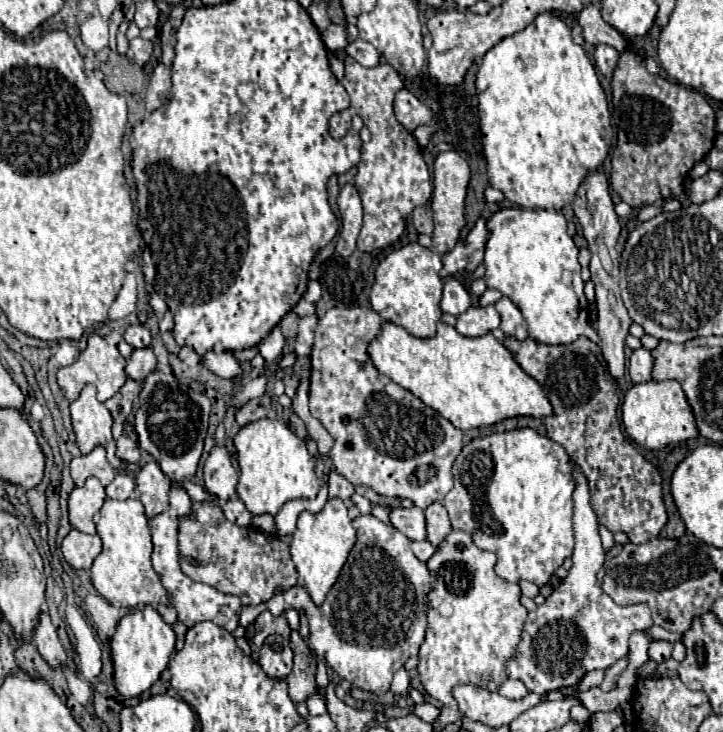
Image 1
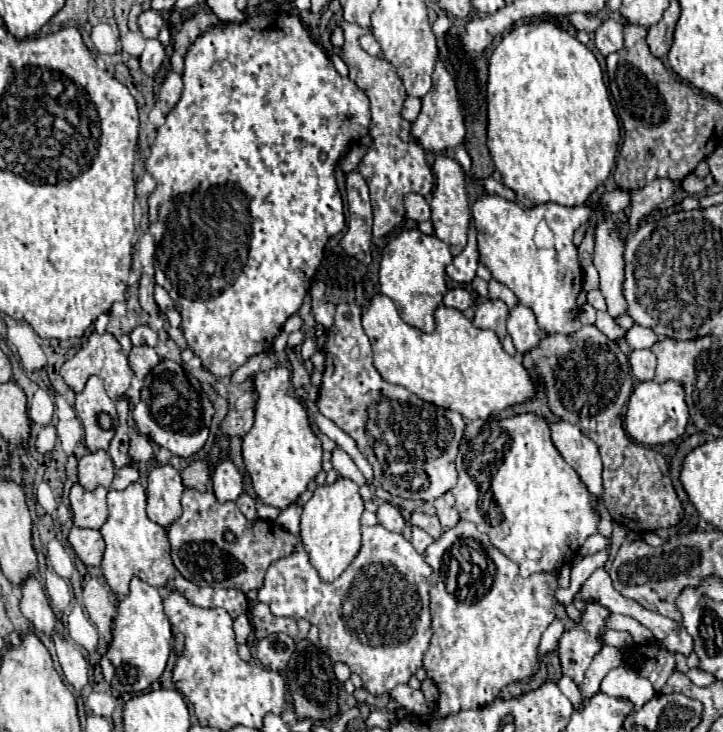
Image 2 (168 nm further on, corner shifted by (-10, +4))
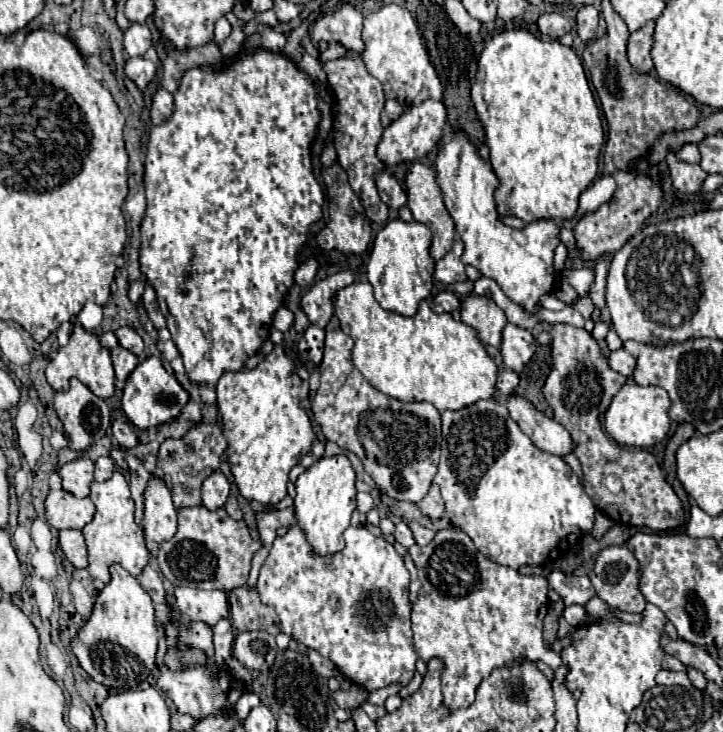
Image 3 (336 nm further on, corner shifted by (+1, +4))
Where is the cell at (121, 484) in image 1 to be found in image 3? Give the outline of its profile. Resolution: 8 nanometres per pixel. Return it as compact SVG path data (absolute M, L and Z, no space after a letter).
M103 456L103 458L99 458L95 462L95 480L97 482L109 480L113 476L113 472L115 472L115 464L113 464L113 460L109 456Z

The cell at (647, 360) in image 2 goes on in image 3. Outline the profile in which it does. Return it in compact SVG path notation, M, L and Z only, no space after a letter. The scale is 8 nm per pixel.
M621 348L621 350L615 350L615 352L609 354L609 366L615 372L623 374L625 378L631 378L633 376L633 370L637 366L637 360L635 360L633 354L629 354L625 348Z

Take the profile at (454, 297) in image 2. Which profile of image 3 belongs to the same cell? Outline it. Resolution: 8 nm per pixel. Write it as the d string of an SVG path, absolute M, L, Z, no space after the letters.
M443 290L443 292L439 292L433 300L431 300L431 310L433 312L437 312L437 314L441 314L441 312L453 312L455 308L459 308L459 298L457 298L457 294L455 292L451 292L451 290Z

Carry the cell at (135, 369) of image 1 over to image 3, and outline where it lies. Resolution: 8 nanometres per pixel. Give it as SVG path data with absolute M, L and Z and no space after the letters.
M117 346L111 350L111 358L113 358L113 366L115 366L115 376L117 380L125 382L127 376L135 370L135 366L139 364L139 358L135 354L131 354L129 350Z

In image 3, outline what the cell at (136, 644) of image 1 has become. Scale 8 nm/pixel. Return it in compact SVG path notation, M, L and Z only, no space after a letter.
M119 564L111 566L111 582L99 592L93 614L71 642L81 668L99 684L115 690L135 690L147 680L157 654L157 624L149 594Z

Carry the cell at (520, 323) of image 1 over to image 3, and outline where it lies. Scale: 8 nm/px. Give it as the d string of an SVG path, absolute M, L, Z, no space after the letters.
M507 322L507 326L503 328L503 340L501 340L501 354L507 368L521 372L523 366L535 354L535 346L537 342L529 330Z

